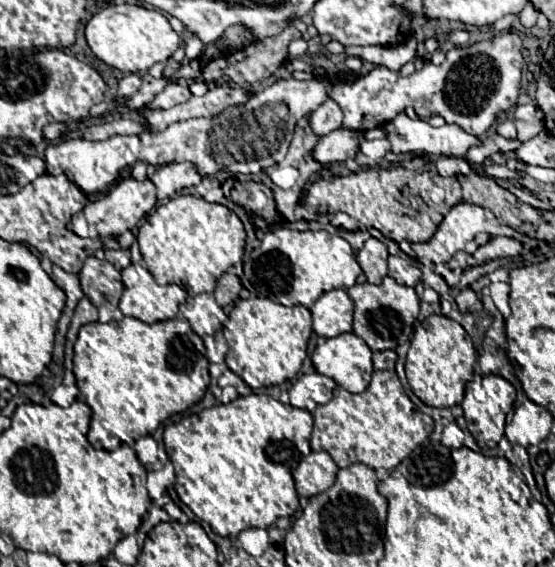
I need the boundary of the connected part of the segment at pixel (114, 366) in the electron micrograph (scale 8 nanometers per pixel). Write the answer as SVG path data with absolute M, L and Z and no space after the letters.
M125 316L119 322L85 324L79 330L75 342L73 374L77 378L81 400L87 402L92 411L87 439L94 448L103 447L109 451L115 450L122 443L133 446L141 436L153 434L165 418L179 414L189 406L193 406L195 402L199 402L209 386L209 362L205 356L203 340L191 330L187 320L181 318L145 324L137 318Z

